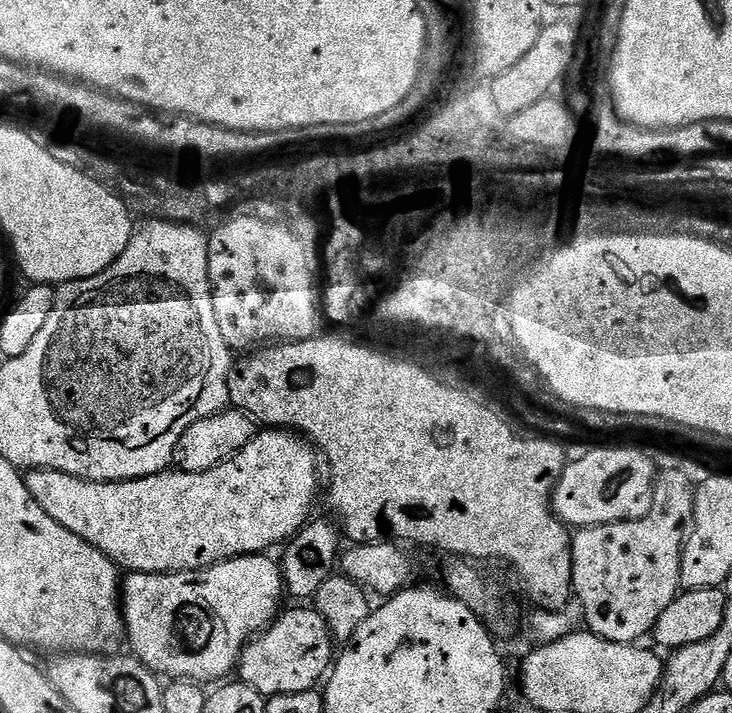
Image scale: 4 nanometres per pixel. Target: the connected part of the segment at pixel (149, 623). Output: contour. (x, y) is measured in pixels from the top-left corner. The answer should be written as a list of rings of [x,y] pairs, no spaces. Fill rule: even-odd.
[[[271,555],[236,556],[233,560],[220,560],[207,570],[198,572],[133,572],[122,580],[122,613],[126,640],[136,656],[157,677],[172,680],[225,679],[228,671],[237,667],[240,653],[253,639],[254,634],[268,627],[281,611],[280,592],[285,591],[284,577],[279,563],[271,560]]]

